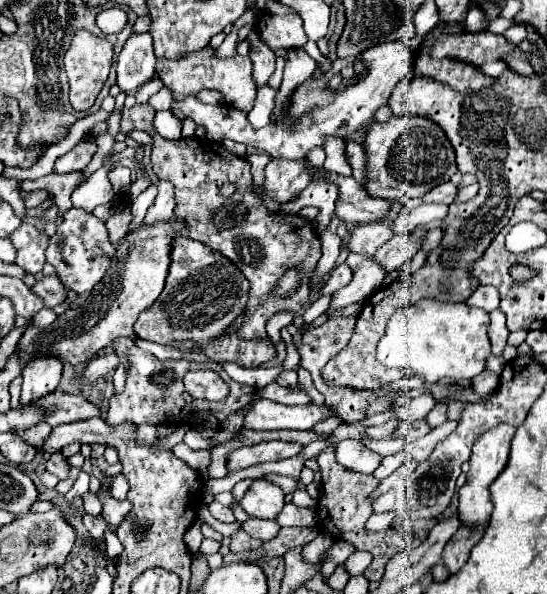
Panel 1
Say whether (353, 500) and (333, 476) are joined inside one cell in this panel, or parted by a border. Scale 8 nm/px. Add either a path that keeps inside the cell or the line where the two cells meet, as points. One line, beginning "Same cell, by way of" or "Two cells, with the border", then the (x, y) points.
Same cell, by way of (342, 502)

